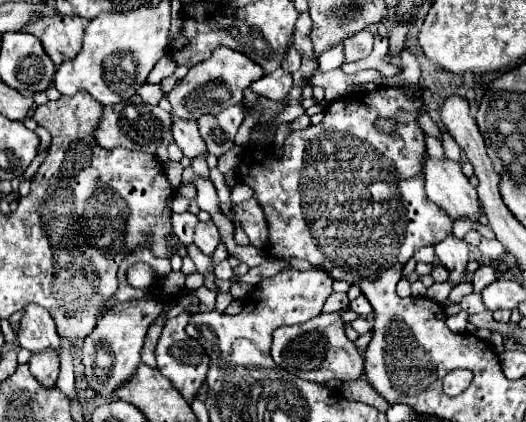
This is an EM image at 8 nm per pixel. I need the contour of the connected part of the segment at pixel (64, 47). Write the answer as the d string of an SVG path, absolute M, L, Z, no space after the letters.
M57 16L35 20L25 26L21 32L29 32L43 42L47 56L55 62L55 66L63 64L63 60L75 58L81 50L83 30L87 28L89 20L81 16Z

